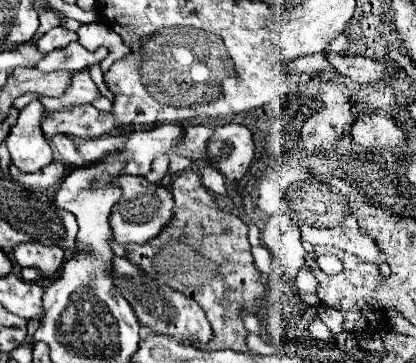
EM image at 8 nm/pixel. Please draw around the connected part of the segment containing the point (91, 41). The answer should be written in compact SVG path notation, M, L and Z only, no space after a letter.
M103 22L81 24L81 28L77 30L77 34L79 34L79 42L81 42L85 48L105 46L105 48L109 50L107 59L104 59L100 63L103 73L105 73L114 62L121 60L123 56L127 56L127 54L131 52L129 46L125 46L123 40L121 40L109 26L105 26Z

